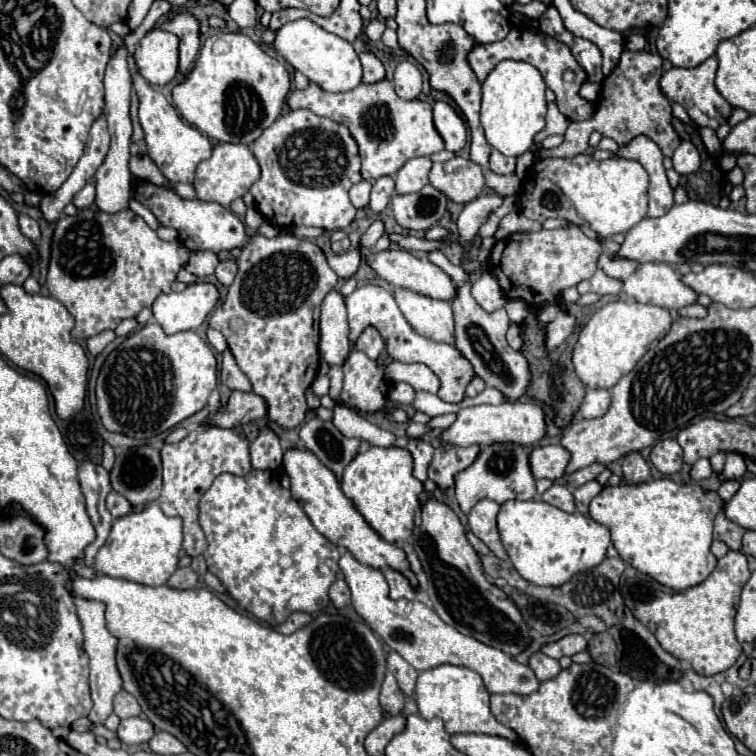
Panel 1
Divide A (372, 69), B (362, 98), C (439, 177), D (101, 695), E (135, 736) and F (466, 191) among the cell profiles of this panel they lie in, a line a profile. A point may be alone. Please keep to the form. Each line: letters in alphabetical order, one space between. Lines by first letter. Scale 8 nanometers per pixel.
A
B
C F
D
E

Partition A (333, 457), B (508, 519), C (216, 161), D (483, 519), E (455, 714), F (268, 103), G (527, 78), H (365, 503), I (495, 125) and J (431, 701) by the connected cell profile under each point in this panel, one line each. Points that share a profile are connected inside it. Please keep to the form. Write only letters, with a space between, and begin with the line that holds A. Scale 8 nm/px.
A
B
C
D
E J
F
G I
H

